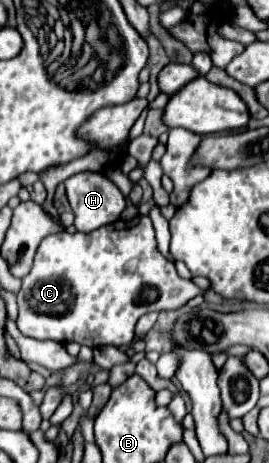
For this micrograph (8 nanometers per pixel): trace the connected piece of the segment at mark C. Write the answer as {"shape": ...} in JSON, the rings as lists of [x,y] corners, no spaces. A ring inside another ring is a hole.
{"shape":[[[135,216],[133,220],[117,220],[113,224],[101,226],[89,234],[55,234],[47,236],[35,256],[33,270],[23,278],[23,286],[17,294],[19,318],[17,328],[37,340],[55,340],[55,342],[77,342],[85,346],[121,346],[133,340],[133,330],[137,320],[149,312],[179,310],[193,296],[203,295],[204,290],[197,288],[191,280],[185,280],[177,274],[175,264],[167,260],[157,250],[155,230],[149,216]]]}

